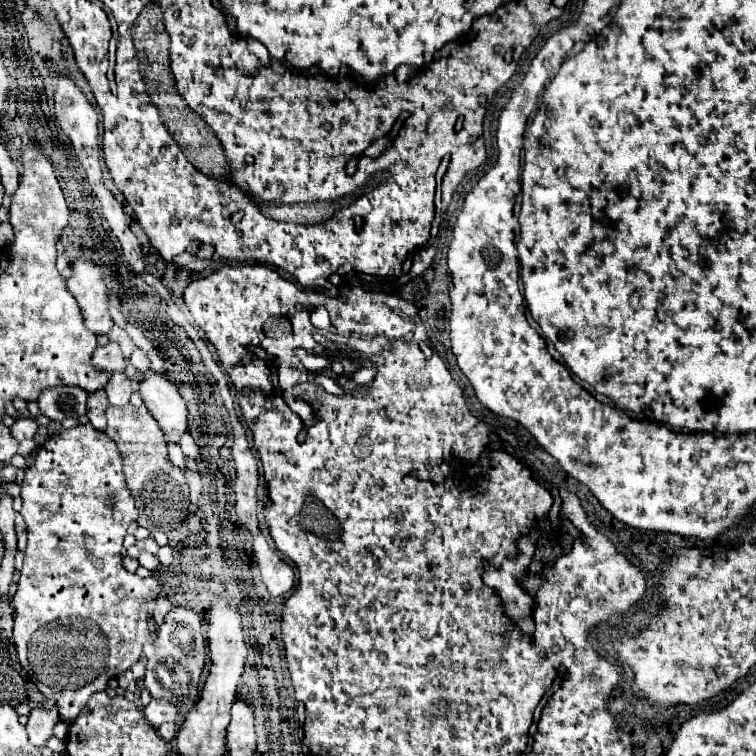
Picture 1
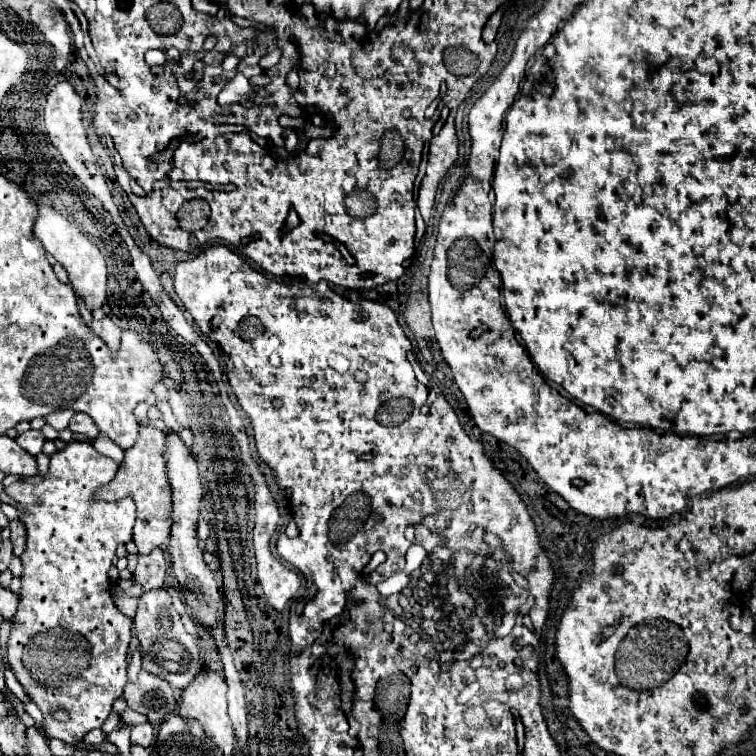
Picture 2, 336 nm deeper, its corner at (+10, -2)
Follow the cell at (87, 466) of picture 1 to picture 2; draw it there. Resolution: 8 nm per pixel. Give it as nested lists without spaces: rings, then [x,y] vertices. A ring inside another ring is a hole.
[[[73,441],[69,443],[65,449],[57,451],[55,455],[51,455],[51,465],[49,465],[49,473],[47,477],[33,485],[33,483],[27,483],[27,481],[19,481],[19,483],[13,483],[9,487],[5,487],[5,493],[11,495],[15,501],[23,503],[25,505],[25,511],[19,511],[19,519],[25,523],[27,527],[27,549],[25,553],[21,555],[21,561],[23,561],[23,589],[19,593],[19,609],[17,609],[17,615],[13,617],[13,625],[11,625],[11,637],[9,637],[9,647],[7,647],[7,653],[9,653],[9,663],[11,663],[11,669],[17,677],[17,681],[23,685],[23,689],[27,691],[27,695],[37,703],[37,707],[43,711],[43,717],[45,717],[45,735],[47,737],[55,737],[55,739],[61,739],[65,743],[79,743],[83,739],[85,733],[89,733],[91,729],[99,729],[105,719],[109,717],[111,713],[111,707],[115,703],[115,699],[119,699],[123,695],[123,687],[127,683],[127,661],[125,661],[125,655],[127,655],[127,647],[129,647],[129,641],[131,641],[131,619],[121,615],[119,609],[115,607],[113,599],[111,599],[111,593],[109,593],[109,577],[107,577],[107,571],[111,569],[113,565],[113,559],[115,559],[115,549],[117,545],[125,545],[127,541],[131,541],[131,531],[133,531],[133,523],[135,523],[135,507],[133,507],[133,501],[129,499],[121,499],[121,501],[99,501],[95,499],[95,493],[101,485],[107,485],[115,473],[117,473],[119,465],[97,453],[93,449],[93,445],[89,443],[81,443],[81,441]],[[53,711],[65,711],[69,715],[69,721],[57,721],[53,717]]]

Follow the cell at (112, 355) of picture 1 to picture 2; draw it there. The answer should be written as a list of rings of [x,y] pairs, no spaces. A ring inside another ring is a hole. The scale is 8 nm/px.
[[[105,317],[105,319],[101,319],[101,321],[95,321],[95,319],[93,319],[93,321],[89,323],[89,329],[91,329],[95,335],[99,335],[113,353],[117,353],[117,347],[119,347],[119,341],[121,341],[121,329],[119,329],[109,317]]]

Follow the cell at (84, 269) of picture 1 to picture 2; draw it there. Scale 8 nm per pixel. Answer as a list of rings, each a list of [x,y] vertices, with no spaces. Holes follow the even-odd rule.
[[[37,203],[37,207],[39,207],[39,215],[37,215],[35,225],[33,225],[35,237],[43,243],[45,251],[51,253],[55,257],[55,261],[67,269],[69,281],[71,281],[73,289],[77,293],[81,293],[83,303],[89,309],[101,307],[105,303],[105,297],[107,297],[107,265],[105,265],[105,259],[103,259],[99,247],[95,243],[91,243],[87,239],[87,235],[83,235],[73,223],[69,223],[51,205]]]

